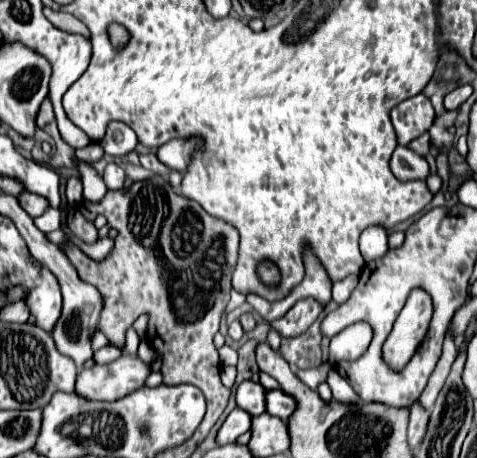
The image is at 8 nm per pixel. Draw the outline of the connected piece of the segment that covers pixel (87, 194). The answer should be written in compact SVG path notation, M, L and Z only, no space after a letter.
M76 159L74 165L80 170L80 178L84 182L84 200L88 200L88 202L100 202L106 196L106 192L108 192L104 180L86 162Z

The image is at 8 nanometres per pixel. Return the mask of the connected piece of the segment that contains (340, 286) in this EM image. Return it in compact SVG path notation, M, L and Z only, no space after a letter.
M350 274L350 276L346 276L346 278L338 280L338 282L334 282L334 288L332 288L332 300L334 300L336 304L346 302L346 300L350 298L350 294L354 292L356 286L358 286L358 276L354 276L354 274Z

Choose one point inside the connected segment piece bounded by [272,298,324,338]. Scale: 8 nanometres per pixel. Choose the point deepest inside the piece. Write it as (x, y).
(302, 314)

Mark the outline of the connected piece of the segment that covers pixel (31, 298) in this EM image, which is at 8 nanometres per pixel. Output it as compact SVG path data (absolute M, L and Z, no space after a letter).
M42 268L36 288L26 296L26 304L34 322L42 330L52 332L62 314L62 290L58 278L48 268Z

